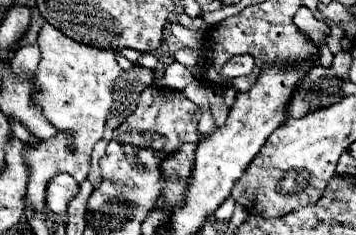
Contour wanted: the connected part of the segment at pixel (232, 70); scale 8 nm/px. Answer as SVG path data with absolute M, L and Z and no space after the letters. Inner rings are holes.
M237 55L237 57L231 57L225 65L223 65L223 75L225 77L239 77L239 75L249 75L251 69L253 69L253 57L251 55Z

